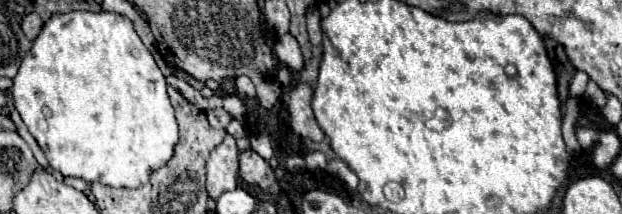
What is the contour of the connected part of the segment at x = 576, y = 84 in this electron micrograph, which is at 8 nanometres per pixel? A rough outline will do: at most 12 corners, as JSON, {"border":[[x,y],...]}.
{"border":[[576,72],[572,78],[569,95],[582,96],[590,76]]}

